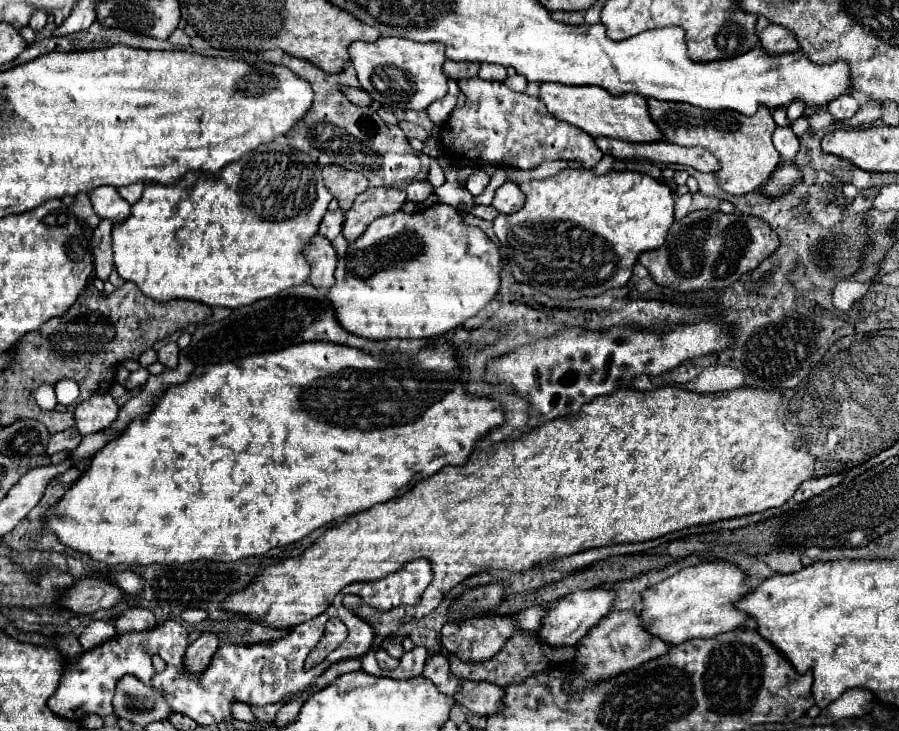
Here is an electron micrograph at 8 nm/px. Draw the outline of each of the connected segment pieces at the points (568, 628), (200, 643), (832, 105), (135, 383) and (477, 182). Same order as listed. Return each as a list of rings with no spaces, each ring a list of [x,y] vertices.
[[[588,589],[588,591],[574,591],[554,603],[550,603],[550,611],[544,619],[542,629],[538,631],[540,641],[546,641],[550,645],[576,645],[592,627],[600,623],[604,615],[608,615],[614,607],[616,591],[614,589]]]
[[[204,631],[194,643],[190,643],[188,651],[186,651],[186,669],[196,673],[196,671],[204,671],[210,657],[216,653],[220,645],[220,639],[214,631]]]
[[[848,93],[832,99],[826,107],[828,107],[830,115],[832,115],[836,121],[846,121],[846,119],[850,119],[850,117],[858,111],[856,99],[854,99],[852,95],[848,95]]]
[[[142,367],[137,371],[131,372],[128,383],[126,383],[126,388],[133,389],[142,386],[144,383],[146,383],[149,376],[150,374],[148,370]]]
[[[476,169],[476,171],[470,175],[466,187],[468,187],[468,191],[470,191],[472,195],[480,195],[480,193],[486,189],[488,181],[490,181],[490,175],[488,175],[484,169]]]

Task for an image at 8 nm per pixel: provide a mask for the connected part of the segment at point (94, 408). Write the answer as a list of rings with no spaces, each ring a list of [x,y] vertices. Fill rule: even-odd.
[[[94,395],[88,401],[76,405],[74,409],[74,427],[78,433],[90,435],[98,433],[100,429],[110,427],[110,423],[116,419],[120,407],[110,395]]]

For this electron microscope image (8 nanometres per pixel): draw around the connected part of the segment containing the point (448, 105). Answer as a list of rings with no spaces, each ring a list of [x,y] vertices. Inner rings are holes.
[[[454,79],[448,81],[448,87],[450,87],[448,95],[446,95],[444,99],[428,105],[428,109],[426,109],[428,115],[430,115],[430,119],[432,119],[436,125],[444,125],[444,123],[448,121],[454,105],[456,105],[456,99],[458,99],[458,95],[460,95],[460,87],[458,87],[458,83],[456,83]]]

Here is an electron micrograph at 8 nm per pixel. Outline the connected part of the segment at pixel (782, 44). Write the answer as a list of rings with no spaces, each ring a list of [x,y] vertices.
[[[758,17],[756,35],[760,39],[762,49],[768,55],[784,55],[784,53],[796,53],[796,51],[800,51],[800,45],[796,43],[794,35],[788,29],[780,27],[780,25],[772,23],[772,21],[768,21],[766,17]]]

